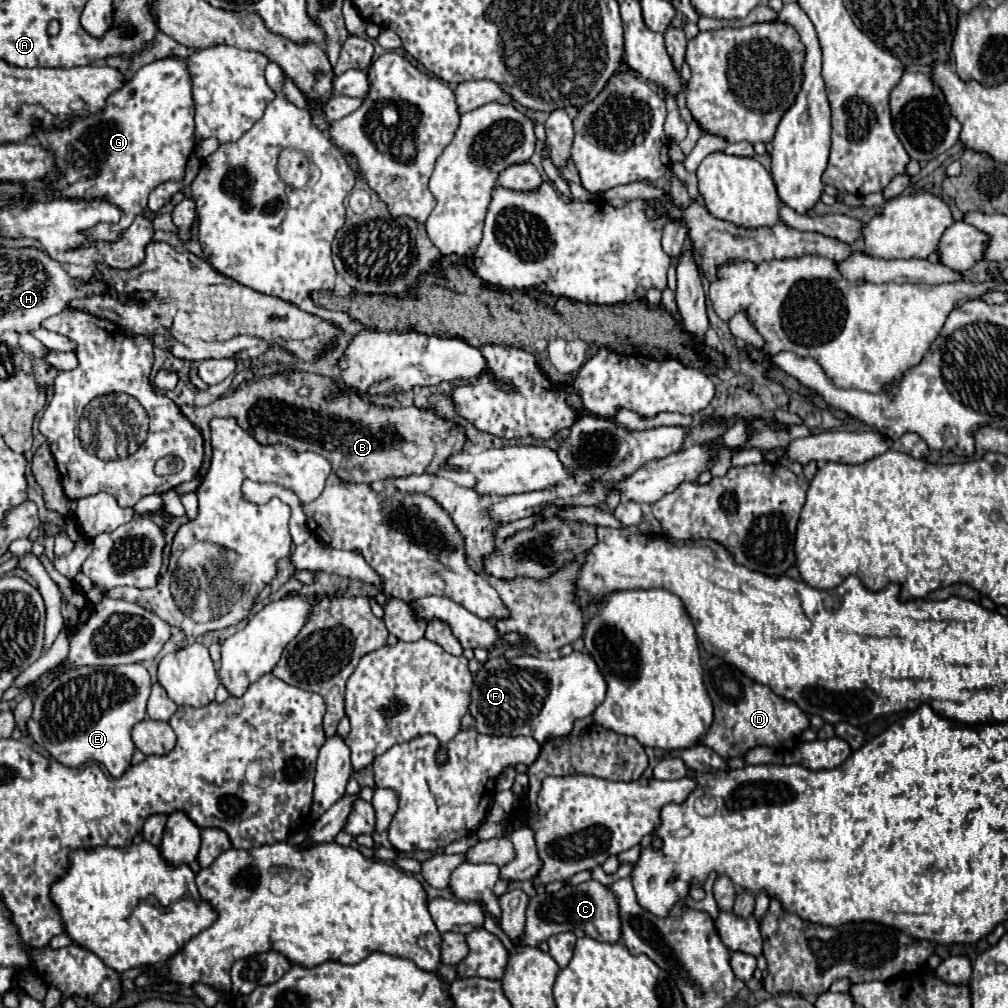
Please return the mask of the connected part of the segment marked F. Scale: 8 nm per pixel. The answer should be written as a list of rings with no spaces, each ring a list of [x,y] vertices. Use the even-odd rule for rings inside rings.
[[[572,652],[570,656],[564,656],[564,658],[558,658],[558,660],[546,660],[546,658],[532,658],[532,656],[516,656],[516,658],[506,658],[506,656],[494,656],[494,658],[488,658],[484,664],[480,664],[478,672],[476,672],[476,678],[474,678],[474,684],[472,684],[472,690],[470,690],[470,706],[468,706],[468,712],[470,716],[474,718],[474,728],[478,734],[486,734],[486,736],[530,736],[534,738],[538,744],[544,744],[552,738],[560,738],[560,736],[568,736],[574,728],[574,722],[578,718],[586,718],[590,716],[596,706],[604,700],[606,696],[606,682],[604,682],[604,676],[600,674],[596,662],[586,654],[586,652]]]

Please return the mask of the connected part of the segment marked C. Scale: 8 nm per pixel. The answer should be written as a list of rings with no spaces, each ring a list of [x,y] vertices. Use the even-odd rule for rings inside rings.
[[[588,880],[576,886],[566,886],[556,894],[538,892],[534,898],[530,898],[528,910],[526,910],[524,934],[518,940],[518,944],[538,946],[550,936],[568,932],[568,930],[582,930],[586,936],[592,936],[594,940],[600,940],[600,942],[620,940],[620,918],[618,918],[616,900],[612,900],[612,894],[600,882]]]

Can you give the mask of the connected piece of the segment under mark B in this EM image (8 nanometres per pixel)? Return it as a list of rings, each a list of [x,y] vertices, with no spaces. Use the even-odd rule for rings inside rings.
[[[284,370],[266,378],[246,380],[236,390],[220,396],[204,408],[182,406],[184,416],[204,436],[206,458],[198,476],[204,478],[210,468],[210,420],[216,416],[238,420],[240,426],[248,430],[260,444],[286,444],[294,452],[318,452],[332,464],[334,474],[342,482],[352,484],[406,474],[432,474],[436,468],[450,470],[446,466],[446,458],[452,452],[462,450],[466,442],[464,430],[460,426],[454,426],[428,410],[420,410],[416,406],[388,410],[368,404],[350,392],[340,392],[334,402],[326,402],[324,396],[328,392],[340,392],[334,380],[310,372]],[[300,386],[308,386],[312,392],[308,396],[298,396],[296,390]]]

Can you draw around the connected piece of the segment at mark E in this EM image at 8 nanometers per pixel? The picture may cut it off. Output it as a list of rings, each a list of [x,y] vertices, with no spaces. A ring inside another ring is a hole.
[[[142,664],[72,668],[58,676],[46,690],[38,692],[28,732],[60,764],[82,766],[86,762],[100,762],[114,778],[120,778],[136,750],[130,732],[134,724],[146,718],[150,686],[150,674]]]

